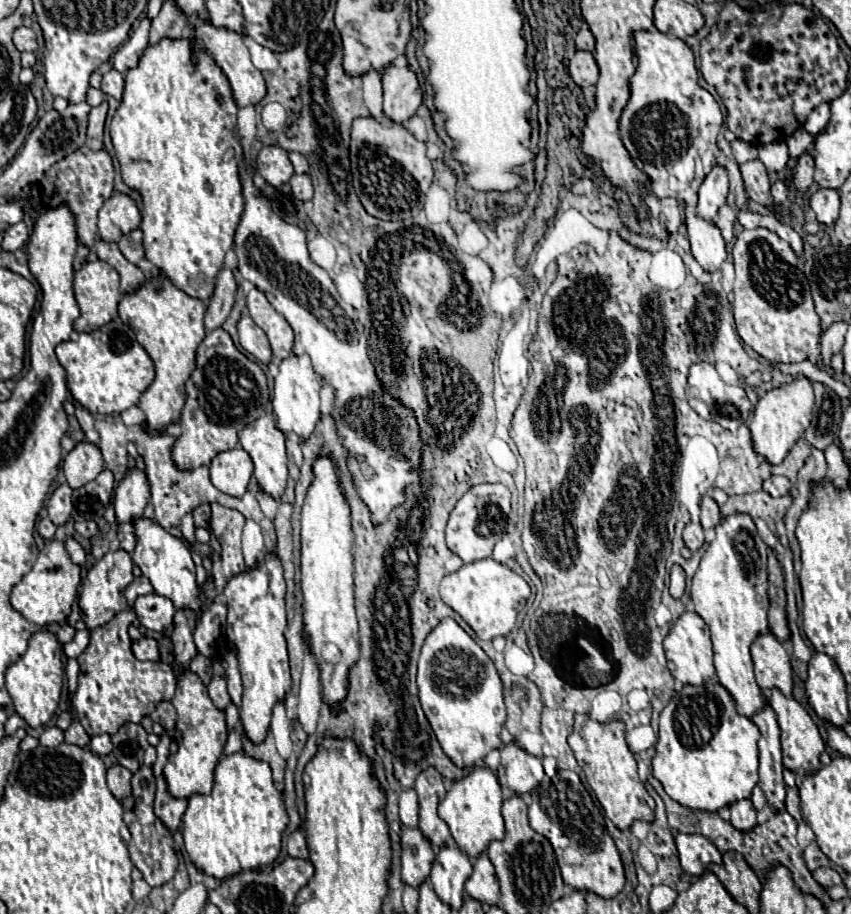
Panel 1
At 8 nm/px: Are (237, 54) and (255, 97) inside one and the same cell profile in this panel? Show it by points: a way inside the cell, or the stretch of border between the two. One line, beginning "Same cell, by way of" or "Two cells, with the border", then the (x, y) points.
Same cell, by way of (242, 77), (253, 95)

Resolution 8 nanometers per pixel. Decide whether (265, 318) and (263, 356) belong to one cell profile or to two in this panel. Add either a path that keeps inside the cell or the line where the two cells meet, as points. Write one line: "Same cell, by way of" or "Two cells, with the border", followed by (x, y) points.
Two cells, with the border (244, 308), (249, 312), (251, 319), (253, 319), (253, 321), (265, 332), (266, 340), (269, 342), (270, 352), (272, 352), (273, 354), (273, 361)

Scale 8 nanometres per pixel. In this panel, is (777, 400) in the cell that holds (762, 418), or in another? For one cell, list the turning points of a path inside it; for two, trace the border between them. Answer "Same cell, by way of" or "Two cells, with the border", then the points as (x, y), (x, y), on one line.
Same cell, by way of (767, 408)

